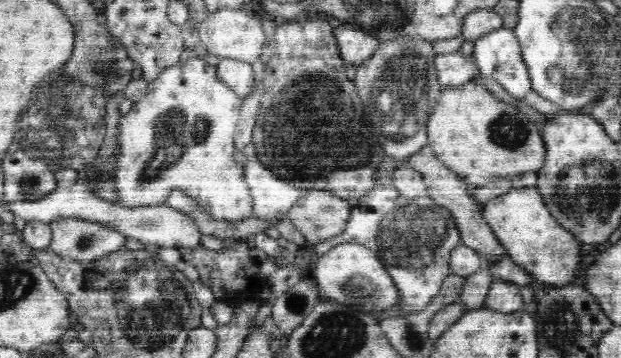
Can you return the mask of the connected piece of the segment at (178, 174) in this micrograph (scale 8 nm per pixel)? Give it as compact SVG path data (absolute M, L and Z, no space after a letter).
M193 56L189 60L172 64L170 67L164 68L159 75L147 83L146 95L138 102L135 102L132 109L119 117L118 124L115 125L115 141L117 141L117 152L115 153L115 165L113 168L113 179L119 195L120 201L117 204L122 205L125 209L141 208L144 206L161 206L166 204L172 191L182 191L194 198L198 205L202 206L212 217L216 219L225 219L226 221L242 221L248 217L254 218L251 213L251 195L247 189L246 178L244 178L243 167L240 166L232 155L234 155L235 145L234 136L236 125L240 119L240 111L242 109L242 98L239 98L230 87L218 79L215 73L215 67L206 63L203 58Z

